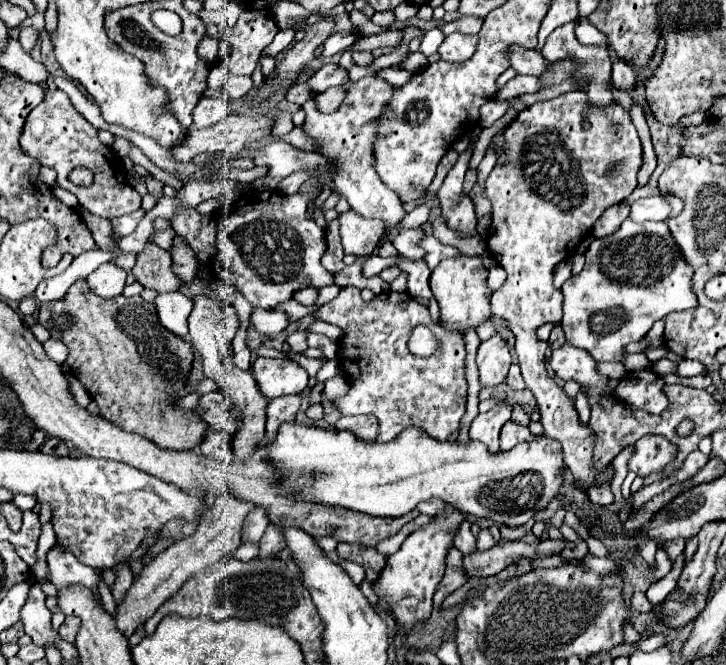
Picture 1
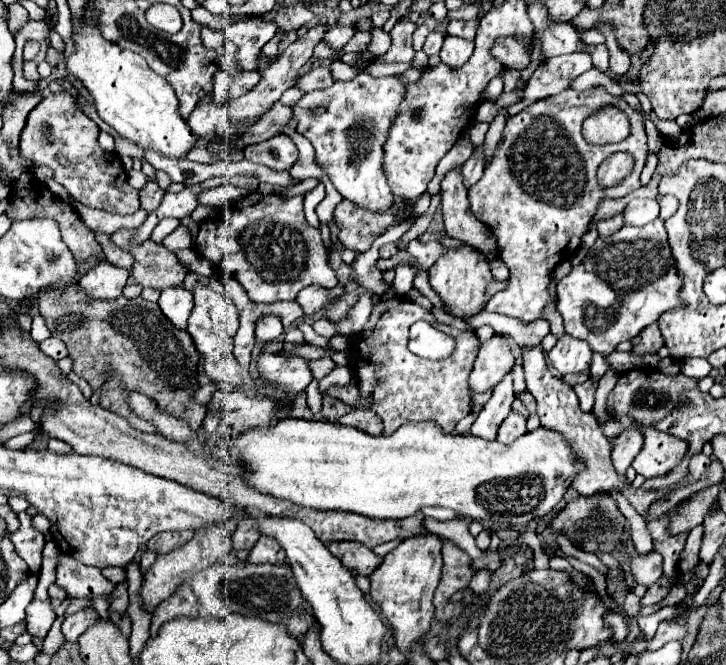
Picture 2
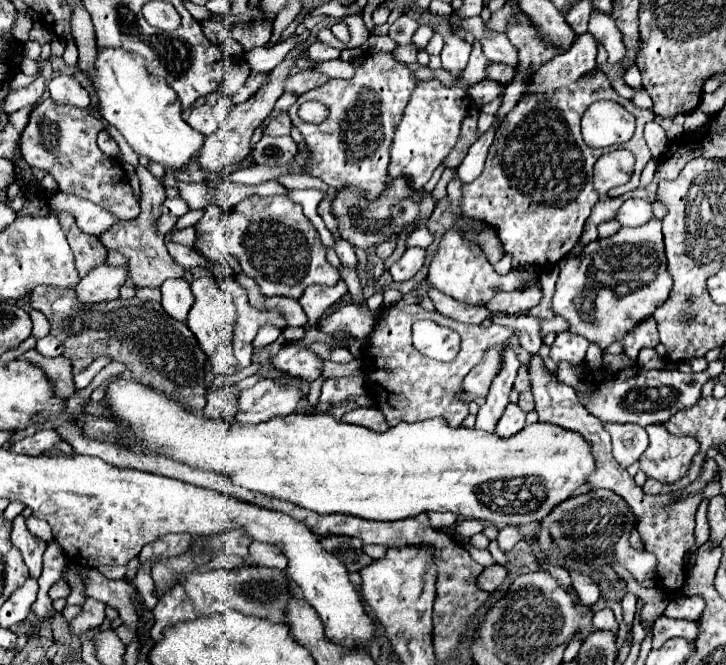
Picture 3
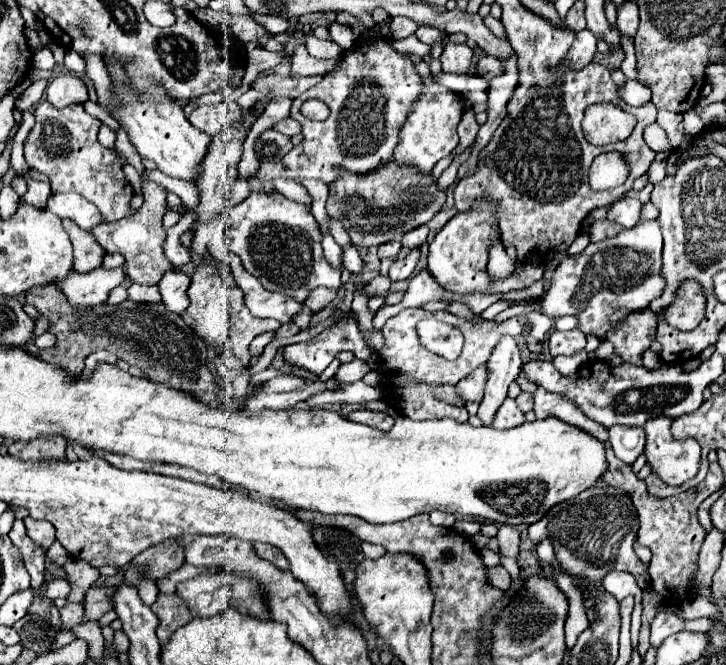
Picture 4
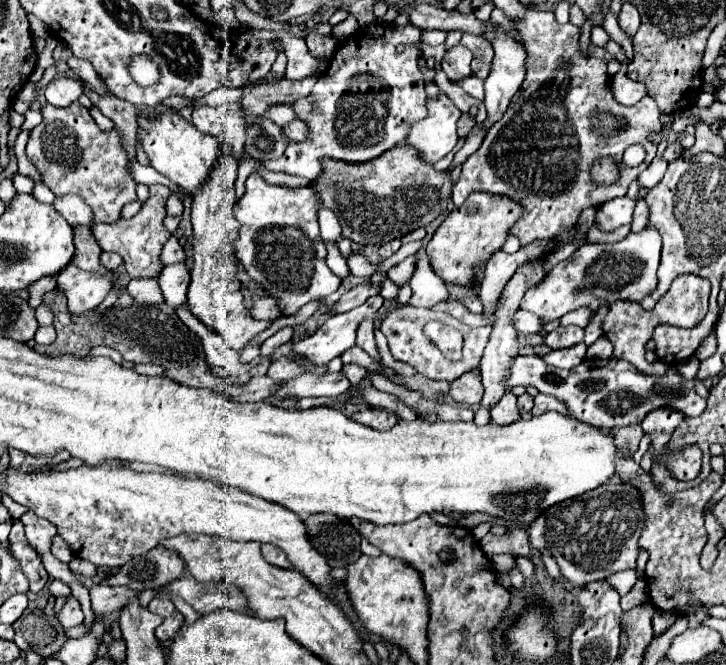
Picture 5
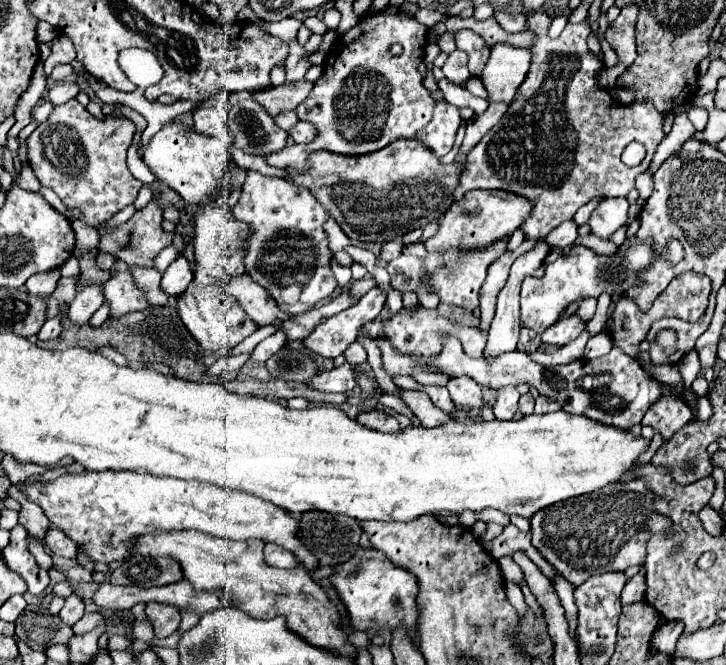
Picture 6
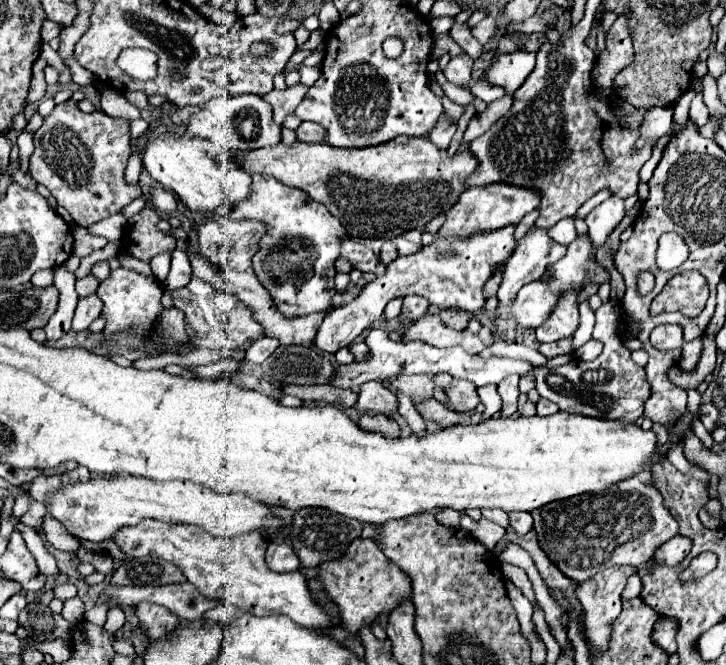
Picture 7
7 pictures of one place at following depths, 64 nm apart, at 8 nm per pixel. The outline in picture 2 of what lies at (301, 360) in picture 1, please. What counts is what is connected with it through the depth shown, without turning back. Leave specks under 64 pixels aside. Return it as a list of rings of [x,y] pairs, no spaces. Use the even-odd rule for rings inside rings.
[[[322,358],[322,360],[316,360],[312,362],[312,372],[314,372],[314,378],[320,380],[324,378],[326,374],[330,374],[334,370],[335,364],[330,358]]]

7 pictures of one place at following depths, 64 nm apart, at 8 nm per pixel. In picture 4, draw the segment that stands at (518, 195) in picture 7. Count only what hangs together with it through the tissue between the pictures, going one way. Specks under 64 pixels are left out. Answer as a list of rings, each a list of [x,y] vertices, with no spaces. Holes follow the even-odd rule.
[[[474,200],[468,212],[458,212],[456,216],[452,216],[446,222],[446,226],[436,234],[436,238],[430,242],[428,270],[438,280],[440,286],[458,294],[498,294],[498,292],[510,292],[518,288],[522,290],[542,278],[545,269],[542,260],[537,258],[522,266],[521,269],[517,268],[512,278],[490,284],[488,272],[486,272],[488,250],[494,244],[502,242],[496,216],[498,216],[498,204],[494,200]]]

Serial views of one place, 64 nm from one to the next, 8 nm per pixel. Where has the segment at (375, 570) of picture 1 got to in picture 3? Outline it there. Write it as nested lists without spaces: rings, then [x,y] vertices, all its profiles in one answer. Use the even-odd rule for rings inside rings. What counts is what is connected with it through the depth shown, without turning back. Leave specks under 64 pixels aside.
[[[322,536],[320,546],[334,554],[346,568],[348,572],[364,568],[364,564],[370,564],[372,558],[362,552],[362,540],[350,538],[350,536]]]

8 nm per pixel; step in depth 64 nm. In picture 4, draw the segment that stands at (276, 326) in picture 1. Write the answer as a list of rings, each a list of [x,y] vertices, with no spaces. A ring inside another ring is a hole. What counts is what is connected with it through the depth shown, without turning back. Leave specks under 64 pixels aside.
[[[266,332],[266,334],[260,334],[260,336],[256,336],[256,338],[252,340],[252,344],[250,344],[250,354],[252,354],[252,358],[258,358],[258,356],[262,354],[264,346],[272,340],[272,336],[274,336],[274,332]]]

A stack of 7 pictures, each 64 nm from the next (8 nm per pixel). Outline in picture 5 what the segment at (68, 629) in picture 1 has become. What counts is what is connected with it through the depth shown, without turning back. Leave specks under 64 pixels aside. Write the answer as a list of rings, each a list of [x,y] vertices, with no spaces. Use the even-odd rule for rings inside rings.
[[[98,584],[90,588],[90,600],[92,600],[92,610],[96,614],[106,614],[114,610],[122,610],[128,600],[138,598],[140,592],[124,588],[124,586],[108,586],[108,584]]]

